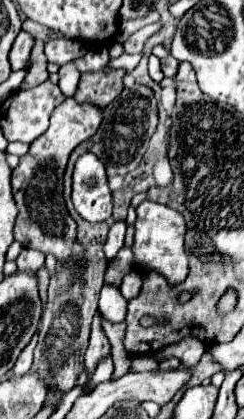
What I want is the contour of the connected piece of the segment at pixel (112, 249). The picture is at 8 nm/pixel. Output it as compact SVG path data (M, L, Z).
M124 221L112 223L112 227L108 231L106 245L104 245L104 255L106 255L108 263L112 263L116 259L116 255L118 255L118 251L122 249L122 245L124 245L124 233L126 233L126 223Z

